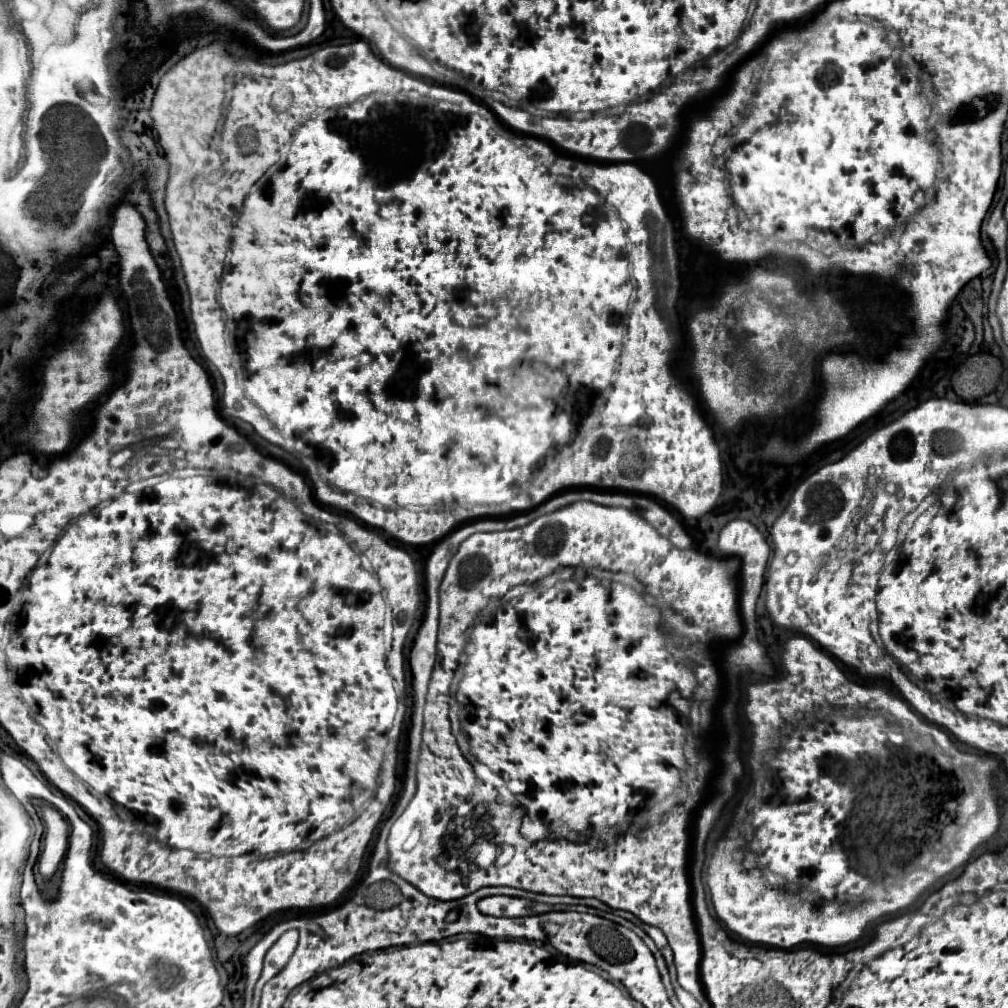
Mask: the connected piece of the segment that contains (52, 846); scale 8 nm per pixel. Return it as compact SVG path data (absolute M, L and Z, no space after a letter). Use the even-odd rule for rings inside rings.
M43 807L43 819L47 825L47 833L45 847L39 857L39 871L43 877L51 877L67 849L67 823L53 807Z

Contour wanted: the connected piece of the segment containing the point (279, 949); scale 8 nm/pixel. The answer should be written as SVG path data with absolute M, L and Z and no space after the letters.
M289 929L289 931L283 933L283 935L275 941L275 945L267 951L265 963L263 963L263 973L261 973L261 977L259 977L257 985L255 985L255 999L253 999L255 1003L257 1003L257 999L259 999L261 987L263 987L273 975L277 975L277 973L285 967L285 963L291 959L291 955L293 955L293 951L295 951L295 947L297 947L297 941L299 941L297 929Z

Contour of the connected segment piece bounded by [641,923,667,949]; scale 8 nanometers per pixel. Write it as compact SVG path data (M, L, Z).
M641 923L641 927L643 927L643 931L655 941L655 945L659 947L659 949L663 949L665 945L667 945L667 937L657 929L657 927L651 927L651 925L645 925L645 923Z

